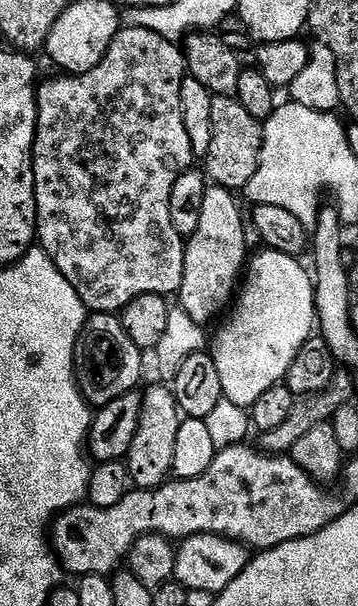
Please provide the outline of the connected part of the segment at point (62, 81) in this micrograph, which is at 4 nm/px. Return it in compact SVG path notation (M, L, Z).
M122 26L114 40L111 41L110 48L107 49L106 55L93 69L91 69L90 72L83 73L82 75L61 73L57 76L59 76L58 79L49 79L45 84L42 82L40 86L36 88L37 132L35 133L35 141L33 142L33 176L35 177L35 201L37 202L36 242L43 248L45 253L51 257L51 261L55 261L59 273L63 273L63 277L67 277L67 281L71 281L75 293L79 293L83 305L90 312L120 313L125 310L127 305L131 305L131 301L135 301L135 297L143 297L144 295L164 295L166 297L176 296L181 290L181 282L183 281L186 240L175 231L174 222L171 221L171 189L174 188L175 181L179 180L180 175L185 171L190 170L190 168L194 166L193 162L195 162L195 156L191 149L191 137L187 137L187 125L183 125L183 109L181 108L181 86L183 85L183 81L187 78L184 50L182 50L176 42L160 36L159 33L152 32L151 29Z

